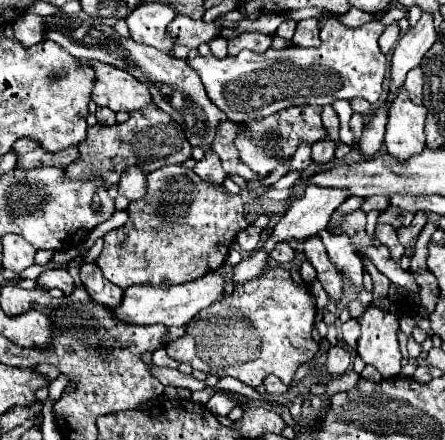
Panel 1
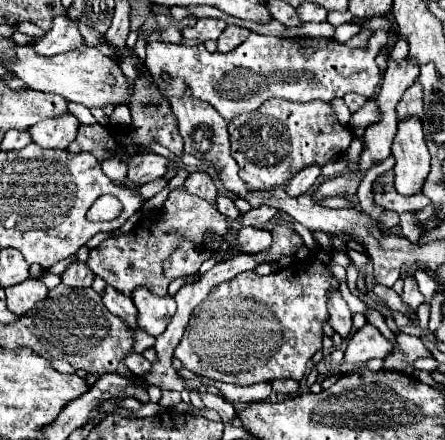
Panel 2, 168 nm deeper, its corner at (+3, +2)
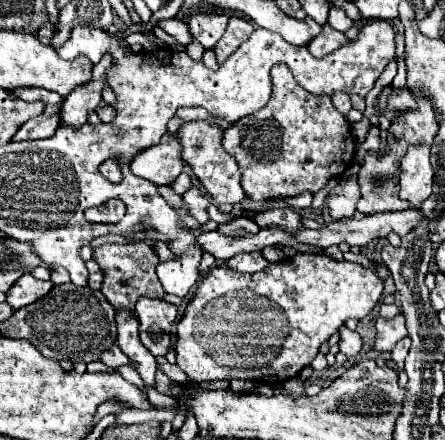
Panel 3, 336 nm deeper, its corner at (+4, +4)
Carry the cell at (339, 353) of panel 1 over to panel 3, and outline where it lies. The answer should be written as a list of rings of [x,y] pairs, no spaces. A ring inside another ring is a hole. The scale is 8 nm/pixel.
[[[398,315],[394,319],[382,319],[378,317],[376,321],[376,339],[374,339],[374,345],[372,349],[378,351],[378,353],[390,353],[394,349],[394,345],[406,337],[406,325],[404,325],[404,317]]]

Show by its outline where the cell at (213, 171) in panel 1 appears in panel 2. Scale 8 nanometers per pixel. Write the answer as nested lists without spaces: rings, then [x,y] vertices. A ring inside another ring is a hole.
[[[197,171],[197,173],[191,173],[187,179],[185,179],[185,191],[191,193],[191,195],[197,195],[209,203],[215,203],[217,199],[217,189],[215,189],[215,183],[213,179],[203,173],[203,171]]]

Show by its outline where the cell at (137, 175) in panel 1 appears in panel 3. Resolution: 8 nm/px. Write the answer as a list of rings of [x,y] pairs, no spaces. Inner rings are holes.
[[[164,133],[158,145],[142,149],[130,163],[130,171],[156,185],[170,185],[182,173],[180,143],[174,135]]]

